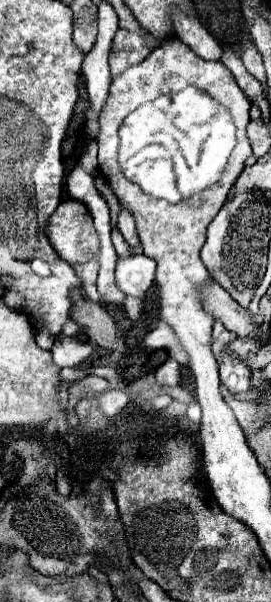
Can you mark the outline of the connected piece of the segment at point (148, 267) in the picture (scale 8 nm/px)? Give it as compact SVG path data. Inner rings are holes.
M119 256L117 258L117 270L115 270L115 282L117 288L125 296L133 296L139 300L147 300L147 290L151 288L155 278L155 262L147 256Z

